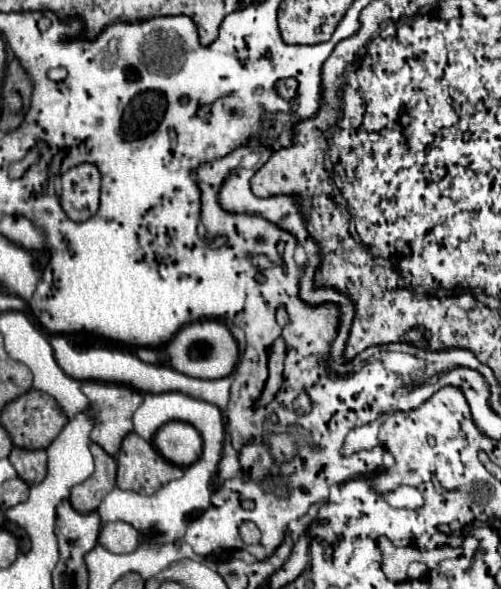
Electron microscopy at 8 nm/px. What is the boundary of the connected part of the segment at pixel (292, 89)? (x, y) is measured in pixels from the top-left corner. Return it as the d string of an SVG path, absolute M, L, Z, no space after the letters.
M282 79L276 85L278 95L282 95L286 101L292 101L298 97L298 81L296 79Z

